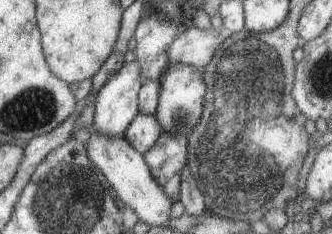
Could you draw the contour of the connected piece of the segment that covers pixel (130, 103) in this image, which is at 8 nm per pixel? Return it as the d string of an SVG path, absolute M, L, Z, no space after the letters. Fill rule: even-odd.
M125 63L97 94L95 117L89 131L123 138L125 129L140 112L138 97L143 83L139 63Z

